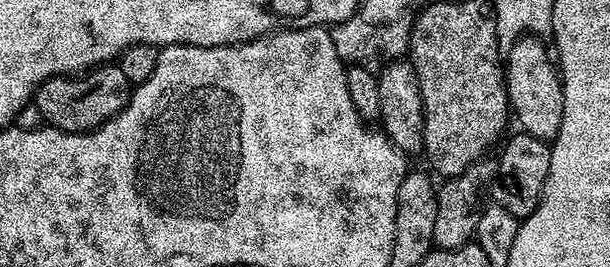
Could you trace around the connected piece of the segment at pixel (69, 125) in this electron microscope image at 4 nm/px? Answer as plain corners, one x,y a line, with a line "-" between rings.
103,64
77,76
47,78
34,91
32,106
38,109
45,125
69,134
84,134
118,115
128,104
131,93
132,84
121,68
116,64

